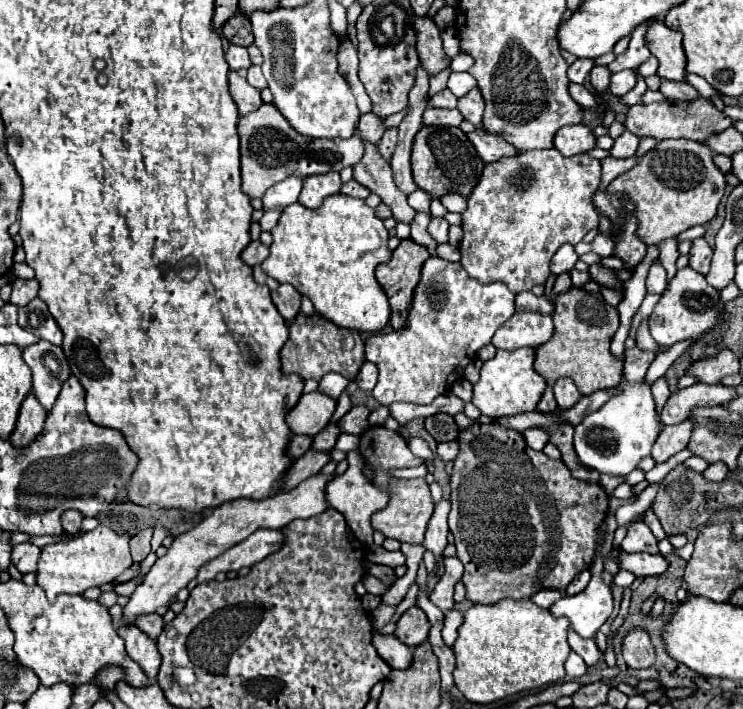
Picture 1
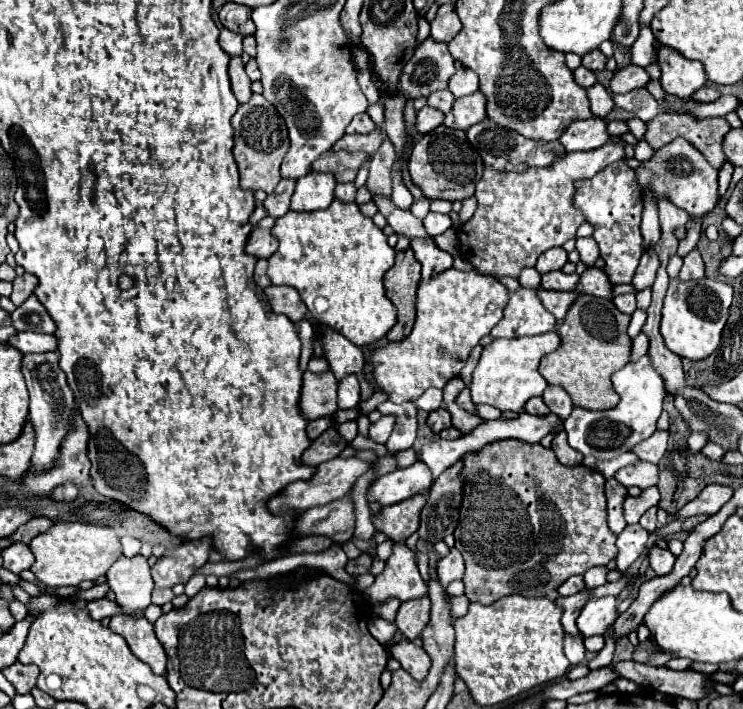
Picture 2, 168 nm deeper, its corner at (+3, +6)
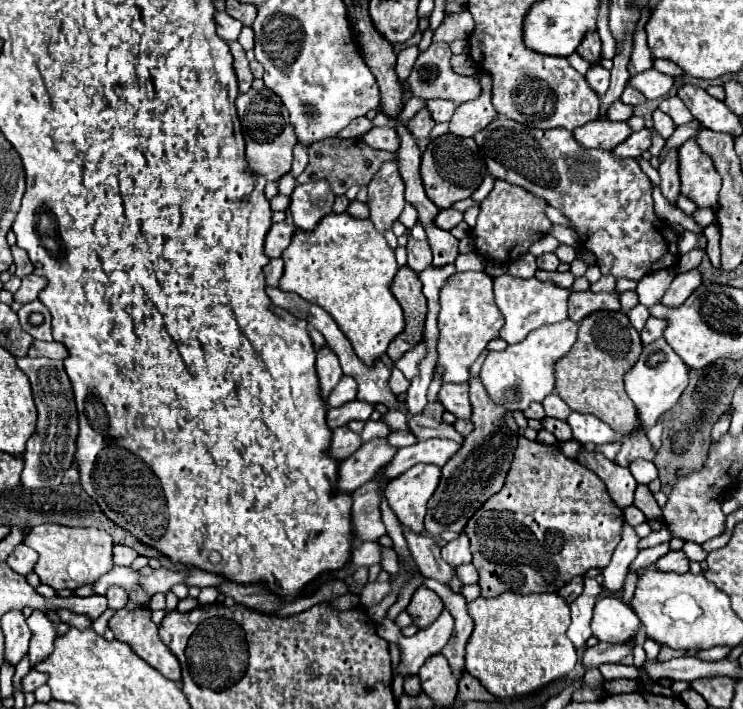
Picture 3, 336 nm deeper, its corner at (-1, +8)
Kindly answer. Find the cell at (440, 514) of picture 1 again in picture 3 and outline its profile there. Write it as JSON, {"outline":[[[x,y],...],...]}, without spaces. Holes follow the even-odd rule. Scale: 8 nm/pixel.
{"outline":[[[470,378],[468,384],[474,430],[470,436],[466,436],[462,448],[444,464],[440,484],[428,500],[424,528],[432,536],[440,536],[446,530],[462,532],[468,518],[480,508],[480,504],[484,504],[492,494],[502,488],[516,450],[516,440],[520,436],[520,428],[512,420],[510,412],[488,398],[486,390],[480,384],[480,378]]]}

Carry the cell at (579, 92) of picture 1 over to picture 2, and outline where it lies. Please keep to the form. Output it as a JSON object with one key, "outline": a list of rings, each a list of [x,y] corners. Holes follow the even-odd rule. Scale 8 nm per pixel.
{"outline":[[[602,84],[592,86],[592,90],[588,90],[588,98],[590,98],[590,108],[592,108],[594,116],[606,118],[614,108],[614,100],[612,100],[612,96],[608,96],[608,92]]]}

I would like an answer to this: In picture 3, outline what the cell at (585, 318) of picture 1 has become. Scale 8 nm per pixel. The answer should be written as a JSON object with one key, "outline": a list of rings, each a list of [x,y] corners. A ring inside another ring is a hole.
{"outline":[[[592,312],[578,328],[578,340],[572,350],[556,362],[556,392],[576,412],[594,414],[618,432],[632,432],[638,426],[636,408],[624,390],[622,376],[638,360],[642,342],[638,330],[624,312]]]}

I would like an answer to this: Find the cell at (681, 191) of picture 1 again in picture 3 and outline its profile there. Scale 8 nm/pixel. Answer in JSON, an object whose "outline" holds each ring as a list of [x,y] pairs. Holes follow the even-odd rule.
{"outline":[[[688,140],[678,148],[678,168],[682,194],[698,208],[716,208],[722,178],[716,172],[712,160],[694,140]]]}

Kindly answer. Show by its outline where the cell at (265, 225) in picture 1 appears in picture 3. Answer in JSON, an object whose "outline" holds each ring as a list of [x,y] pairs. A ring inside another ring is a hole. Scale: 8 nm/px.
{"outline":[[[296,144],[296,146],[294,146],[294,162],[292,162],[292,170],[290,170],[290,174],[292,174],[294,178],[298,178],[300,172],[304,172],[304,168],[306,168],[306,164],[308,164],[308,152],[306,152],[306,150],[308,150],[308,148],[302,146],[302,144]]]}

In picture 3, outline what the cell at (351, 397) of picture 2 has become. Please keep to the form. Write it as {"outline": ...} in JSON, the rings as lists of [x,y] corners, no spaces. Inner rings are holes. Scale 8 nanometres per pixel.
{"outline":[[[344,376],[338,382],[338,386],[332,390],[332,394],[328,396],[328,404],[330,406],[342,406],[346,402],[352,402],[352,400],[356,400],[356,392],[358,392],[356,380],[352,380],[350,376]]]}

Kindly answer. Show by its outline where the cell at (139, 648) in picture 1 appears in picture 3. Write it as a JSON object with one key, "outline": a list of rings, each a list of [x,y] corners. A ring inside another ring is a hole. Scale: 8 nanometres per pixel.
{"outline":[[[122,608],[110,618],[108,628],[118,640],[130,644],[132,650],[152,668],[156,668],[170,680],[180,680],[180,664],[176,656],[172,656],[168,646],[164,646],[158,638],[158,626],[150,620],[150,608],[132,612]]]}

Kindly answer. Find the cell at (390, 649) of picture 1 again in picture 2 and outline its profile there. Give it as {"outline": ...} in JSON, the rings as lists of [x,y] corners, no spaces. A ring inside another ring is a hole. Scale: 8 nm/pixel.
{"outline":[[[402,640],[398,644],[394,644],[390,648],[392,658],[396,658],[402,668],[416,680],[424,680],[428,676],[428,670],[432,666],[430,656],[426,654],[426,650],[422,646],[418,646],[416,642],[410,640]]]}

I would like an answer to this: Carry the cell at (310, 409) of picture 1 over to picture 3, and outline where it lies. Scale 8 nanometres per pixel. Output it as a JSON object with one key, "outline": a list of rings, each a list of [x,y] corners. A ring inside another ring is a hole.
{"outline":[[[324,346],[318,356],[316,356],[316,370],[318,370],[318,380],[320,380],[320,394],[324,398],[324,402],[328,400],[326,396],[332,392],[332,388],[336,388],[336,384],[342,378],[342,368],[336,360],[336,354]]]}

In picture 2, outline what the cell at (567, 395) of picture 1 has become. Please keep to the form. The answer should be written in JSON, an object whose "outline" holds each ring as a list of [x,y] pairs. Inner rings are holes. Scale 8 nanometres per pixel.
{"outline":[[[548,386],[548,390],[544,392],[542,398],[544,398],[546,406],[550,408],[550,412],[556,414],[560,420],[566,420],[574,408],[568,392],[562,390],[560,386]]]}

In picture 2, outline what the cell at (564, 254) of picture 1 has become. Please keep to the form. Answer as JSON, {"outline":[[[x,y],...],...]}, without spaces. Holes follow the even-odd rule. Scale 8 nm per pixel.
{"outline":[[[550,248],[538,258],[534,268],[540,274],[546,274],[546,272],[552,272],[552,270],[560,270],[564,264],[566,264],[566,250],[564,248]]]}

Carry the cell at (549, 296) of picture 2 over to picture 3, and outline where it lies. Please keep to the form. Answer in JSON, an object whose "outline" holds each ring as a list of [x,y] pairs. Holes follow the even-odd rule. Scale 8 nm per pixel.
{"outline":[[[586,290],[586,292],[572,292],[572,296],[568,298],[568,318],[574,322],[580,322],[582,318],[586,318],[596,310],[620,310],[618,294],[606,292],[594,294]]]}

